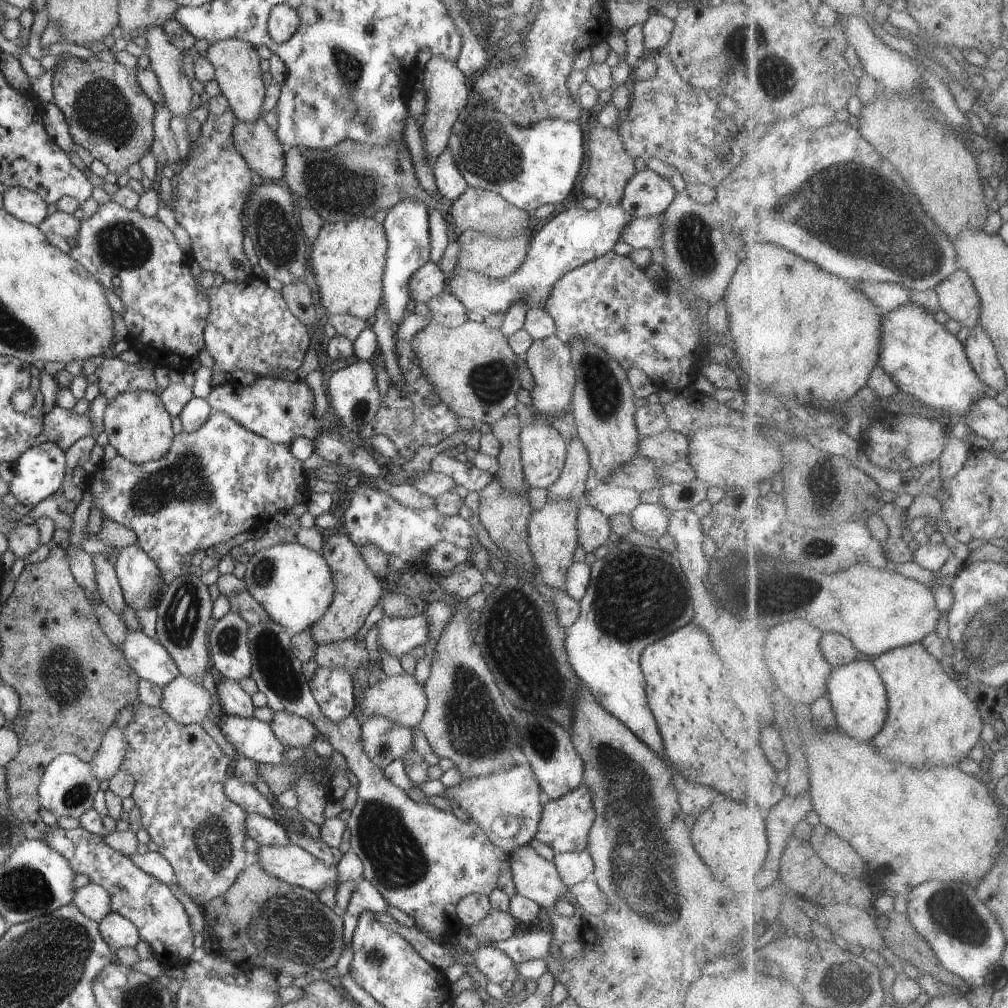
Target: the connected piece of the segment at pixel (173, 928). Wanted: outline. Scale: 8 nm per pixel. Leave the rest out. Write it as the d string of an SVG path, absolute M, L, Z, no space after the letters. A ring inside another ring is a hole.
M48 826L48 832L40 840L64 856L76 874L88 876L90 883L107 891L111 911L136 926L140 941L149 944L154 956L178 958L180 962L186 962L184 958L189 958L194 952L192 943L195 932L192 931L184 906L166 883L144 872L130 856L114 850L101 836L82 827L63 829Z

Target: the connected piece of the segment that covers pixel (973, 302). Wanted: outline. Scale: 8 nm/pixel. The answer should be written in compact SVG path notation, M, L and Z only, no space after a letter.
M964 268L941 282L936 292L941 308L962 326L973 329L982 324L983 298L973 276Z

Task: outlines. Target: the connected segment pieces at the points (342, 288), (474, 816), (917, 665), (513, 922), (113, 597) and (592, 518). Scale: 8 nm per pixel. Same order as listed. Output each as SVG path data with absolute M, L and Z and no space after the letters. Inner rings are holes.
M366 217L325 222L316 239L316 242L310 243L308 264L314 269L318 298L328 316L352 315L365 321L374 316L383 298L383 274L388 250L384 227L376 224L373 218Z
M528 763L491 775L462 780L445 789L444 798L456 802L466 814L470 814L470 818L483 829L494 846L511 853L535 838L544 805L540 800L542 789Z
M914 643L887 652L874 660L888 685L891 711L886 726L871 741L888 760L906 763L913 767L958 765L970 756L970 752L982 743L985 720L964 684L948 676L942 662L926 650L923 643Z
M492 908L491 913L476 924L469 926L467 932L474 934L480 942L493 945L509 939L519 930L518 920L510 913Z
M98 553L93 556L97 590L105 605L124 621L122 614L124 614L127 604L115 573L115 567L110 564L108 557L108 553Z
M588 504L581 506L575 527L578 535L577 546L588 554L593 553L599 546L607 546L610 542L609 518Z

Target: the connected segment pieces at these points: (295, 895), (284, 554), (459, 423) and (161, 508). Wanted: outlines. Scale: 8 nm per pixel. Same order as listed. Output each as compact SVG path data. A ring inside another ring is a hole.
M250 859L246 868L238 875L236 882L218 898L205 904L206 922L224 940L223 954L234 962L250 962L254 966L264 966L275 975L290 974L298 977L312 971L333 971L344 946L343 917L321 903L318 895L308 889L292 886L275 876L269 875L258 863ZM242 948L250 956L240 958L230 950ZM256 948L256 962L254 952Z
M296 543L267 544L247 562L244 575L248 592L263 606L269 618L292 635L308 631L332 604L335 584L321 551Z
M415 312L408 314L410 315L395 331L395 354L398 357L398 366L400 367L400 372L404 375L404 381L403 383L393 383L389 386L385 395L381 397L381 407L376 413L375 419L368 423L365 428L360 429L357 435L360 441L368 440L378 434L388 436L394 442L399 456L403 456L406 460L414 457L420 446L434 446L458 431L471 431L476 424L474 421L459 417L455 412L450 411L439 400L439 397L433 392L433 387L428 384L427 379L421 373L419 358L416 359L415 352L411 349L411 340L414 334L420 332L421 328L424 328L432 321L418 316ZM430 395L436 397L438 405L425 407L423 404L424 396L428 397Z
M216 412L210 415L210 418L194 432L181 431L173 438L171 447L168 452L159 461L150 461L144 464L136 464L126 460L123 456L117 455L110 460L102 460L97 464L97 470L88 476L88 487L92 493L92 508L98 508L100 512L103 512L103 518L107 517L116 524L122 524L130 530L134 530L136 533L139 547L158 565L161 570L164 582L166 584L176 580L178 576L178 569L180 573L188 573L191 570L184 568L184 558L188 554L198 550L208 550L212 546L216 546L223 540L228 542L234 536L242 534L242 532L248 532L250 528L254 528L254 525L260 520L260 522L266 522L270 520L277 512L291 511L296 504L306 504L309 496L311 495L306 487L308 478L304 475L304 466L300 459L296 459L290 452L290 446L285 444L274 444L270 440L266 440L264 437L258 436L243 426L240 426L235 420L232 420L231 416L226 415L223 412Z

